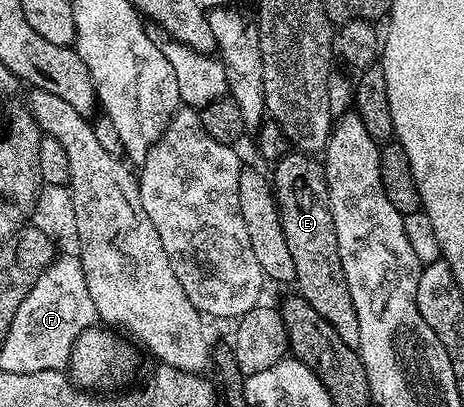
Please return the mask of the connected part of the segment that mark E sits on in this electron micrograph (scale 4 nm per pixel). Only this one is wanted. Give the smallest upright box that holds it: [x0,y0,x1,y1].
[274,154,361,349]

